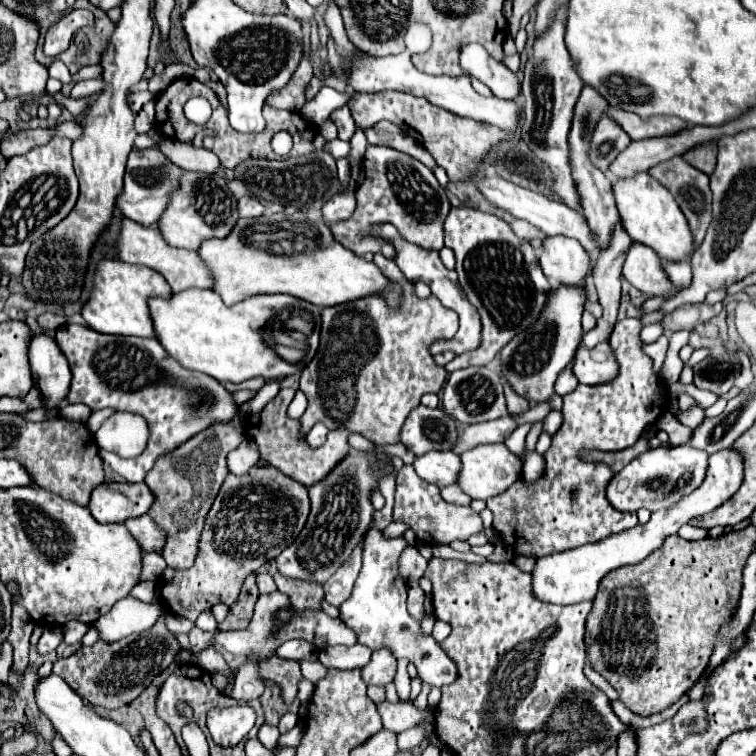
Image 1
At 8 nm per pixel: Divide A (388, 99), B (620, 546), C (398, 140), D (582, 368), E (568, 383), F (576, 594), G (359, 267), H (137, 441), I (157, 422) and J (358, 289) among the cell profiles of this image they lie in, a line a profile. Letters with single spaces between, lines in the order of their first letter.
A
B F
C
D
E
G J
H
I

